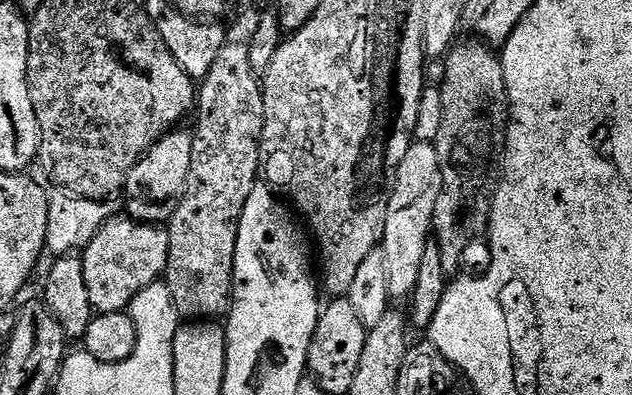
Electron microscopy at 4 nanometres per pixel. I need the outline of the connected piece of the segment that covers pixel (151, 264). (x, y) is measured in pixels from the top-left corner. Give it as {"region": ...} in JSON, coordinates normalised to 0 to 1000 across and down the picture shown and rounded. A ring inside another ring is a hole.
{"region":[[[203,544],[174,549],[127,643],[131,666],[131,706],[138,714],[138,747],[144,747],[149,785],[153,792],[188,792],[203,785],[214,747],[220,747],[220,737],[256,709],[267,643],[269,600],[259,572],[233,559],[215,559]]]}

